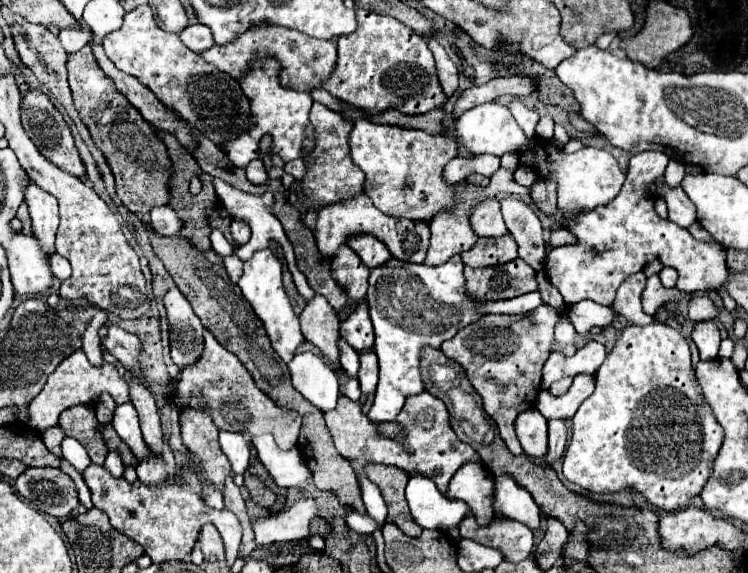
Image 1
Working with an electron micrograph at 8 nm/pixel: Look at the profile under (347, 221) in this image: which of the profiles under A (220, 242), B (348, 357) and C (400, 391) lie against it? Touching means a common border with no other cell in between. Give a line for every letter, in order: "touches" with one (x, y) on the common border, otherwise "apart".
A: apart
B: apart
C: touches (406, 261)

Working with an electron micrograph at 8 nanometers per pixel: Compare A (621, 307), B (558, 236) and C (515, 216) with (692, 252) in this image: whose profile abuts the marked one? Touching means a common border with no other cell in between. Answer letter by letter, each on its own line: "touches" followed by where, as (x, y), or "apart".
A: touches (621, 283)
B: touches (572, 233)
C: touches (543, 262)

